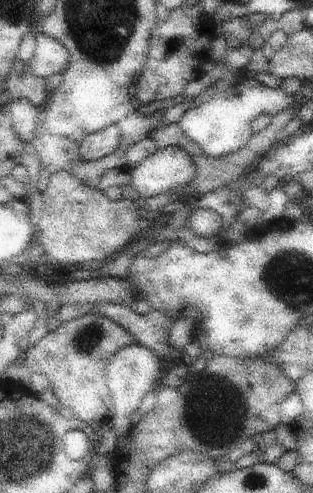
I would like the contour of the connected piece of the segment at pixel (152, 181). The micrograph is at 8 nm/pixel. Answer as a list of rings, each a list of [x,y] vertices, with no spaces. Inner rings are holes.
[[[178,146],[152,150],[152,154],[128,174],[132,178],[132,190],[140,192],[140,198],[154,198],[160,196],[160,192],[176,190],[194,182],[198,176],[190,154]]]

